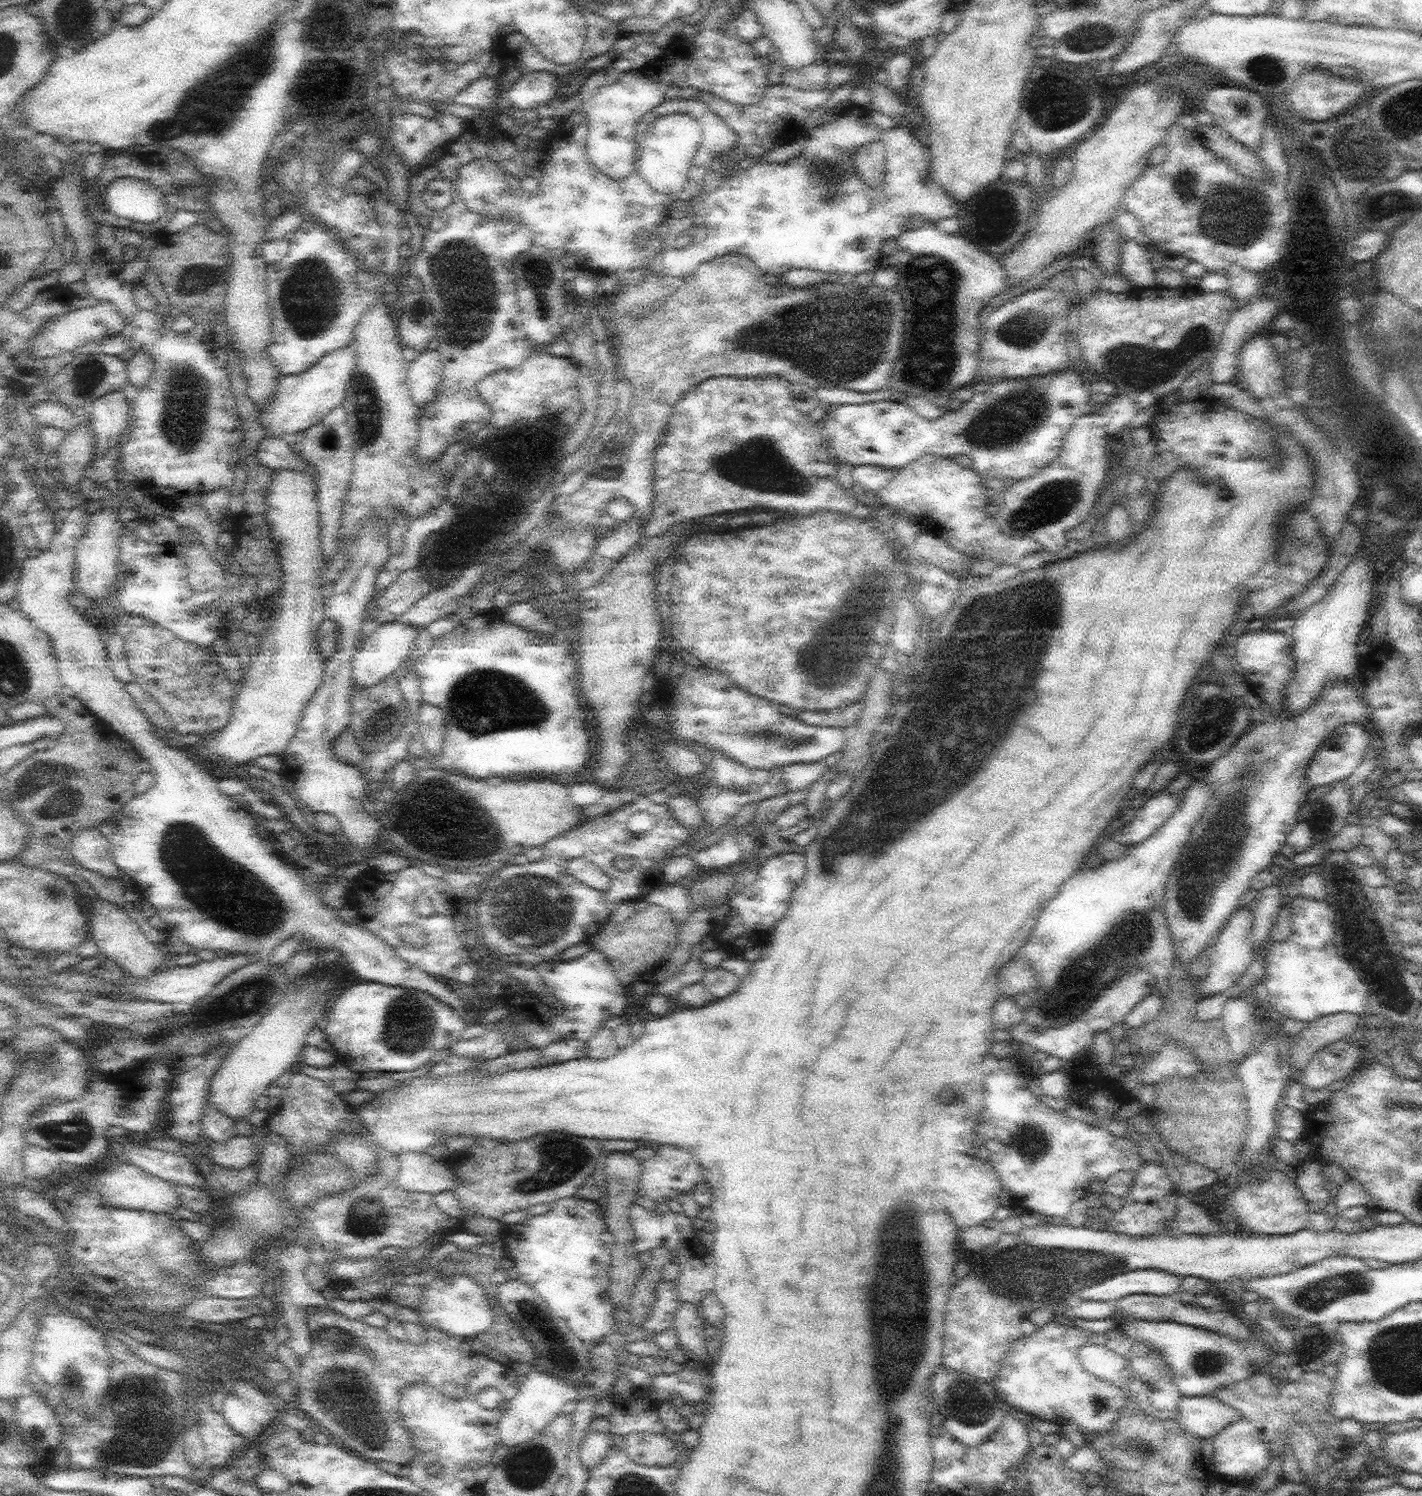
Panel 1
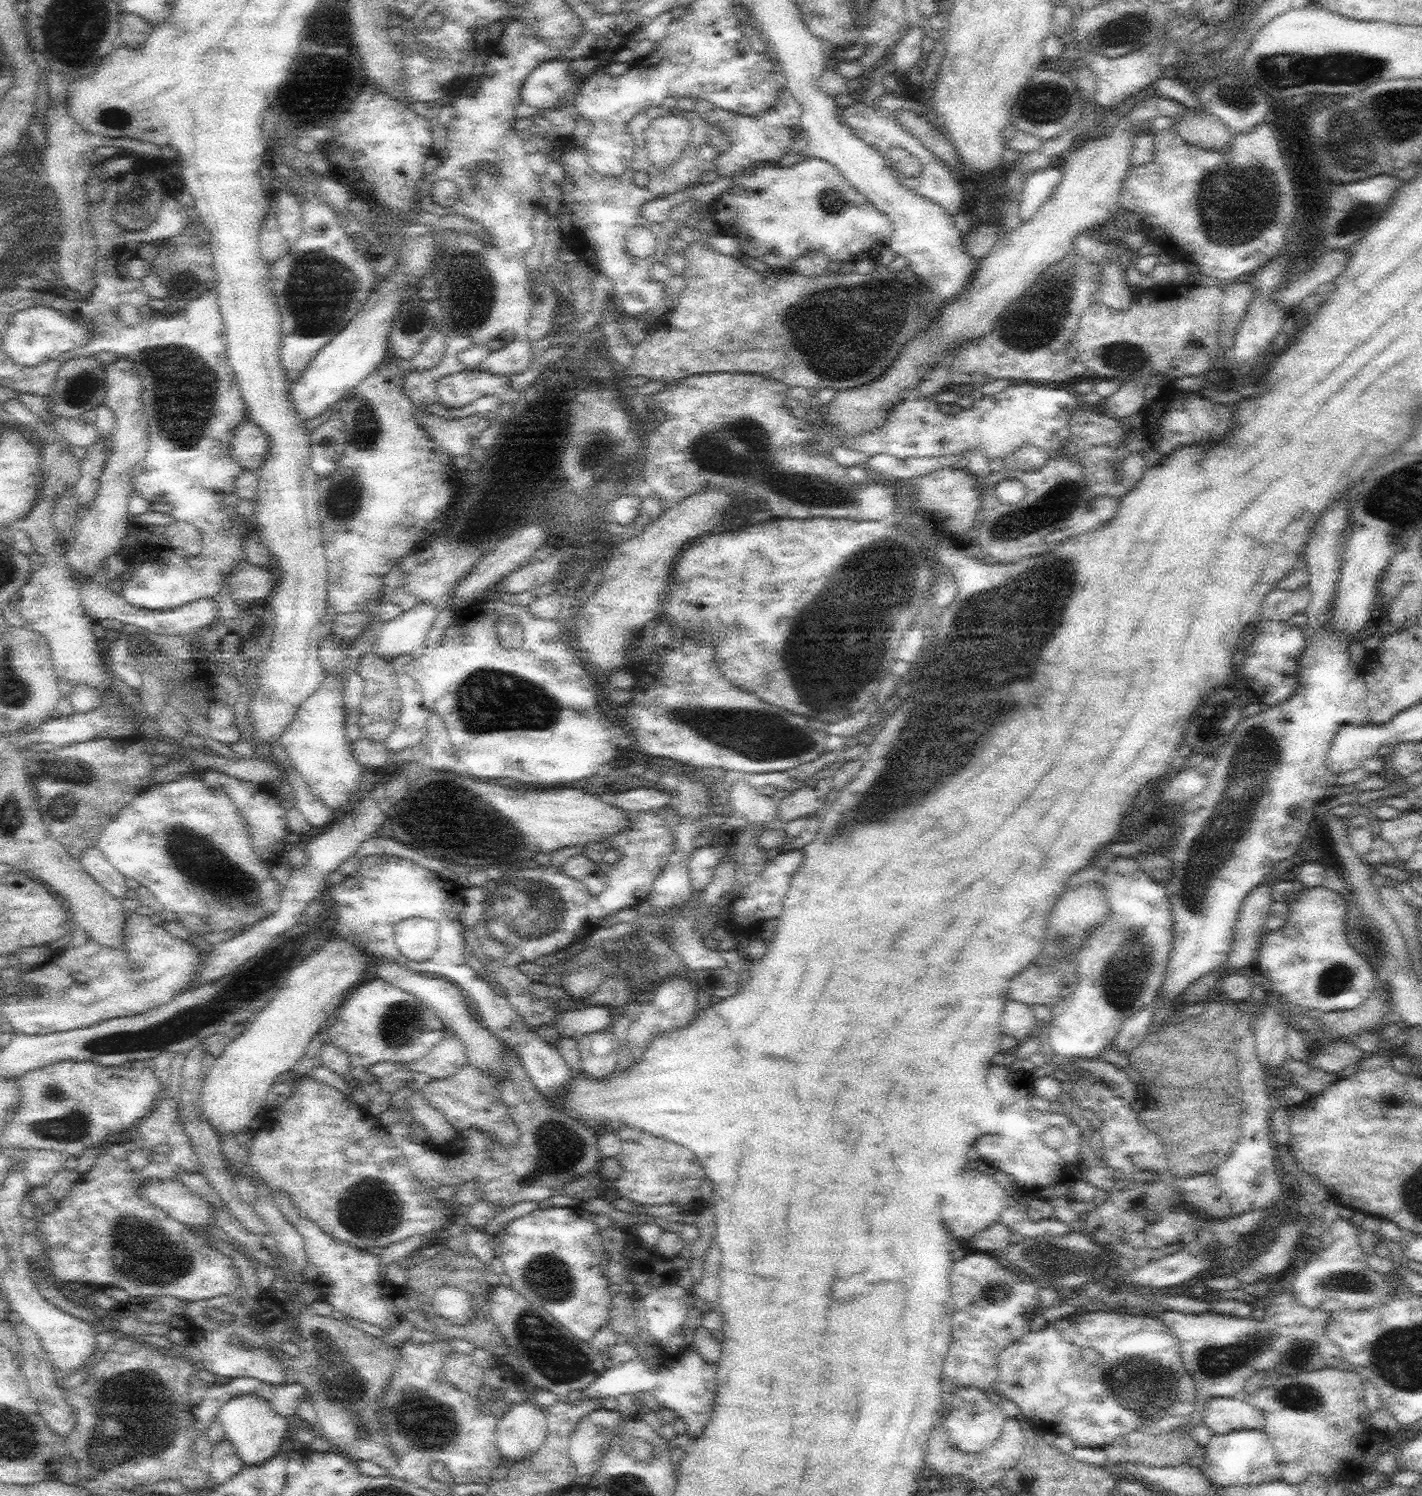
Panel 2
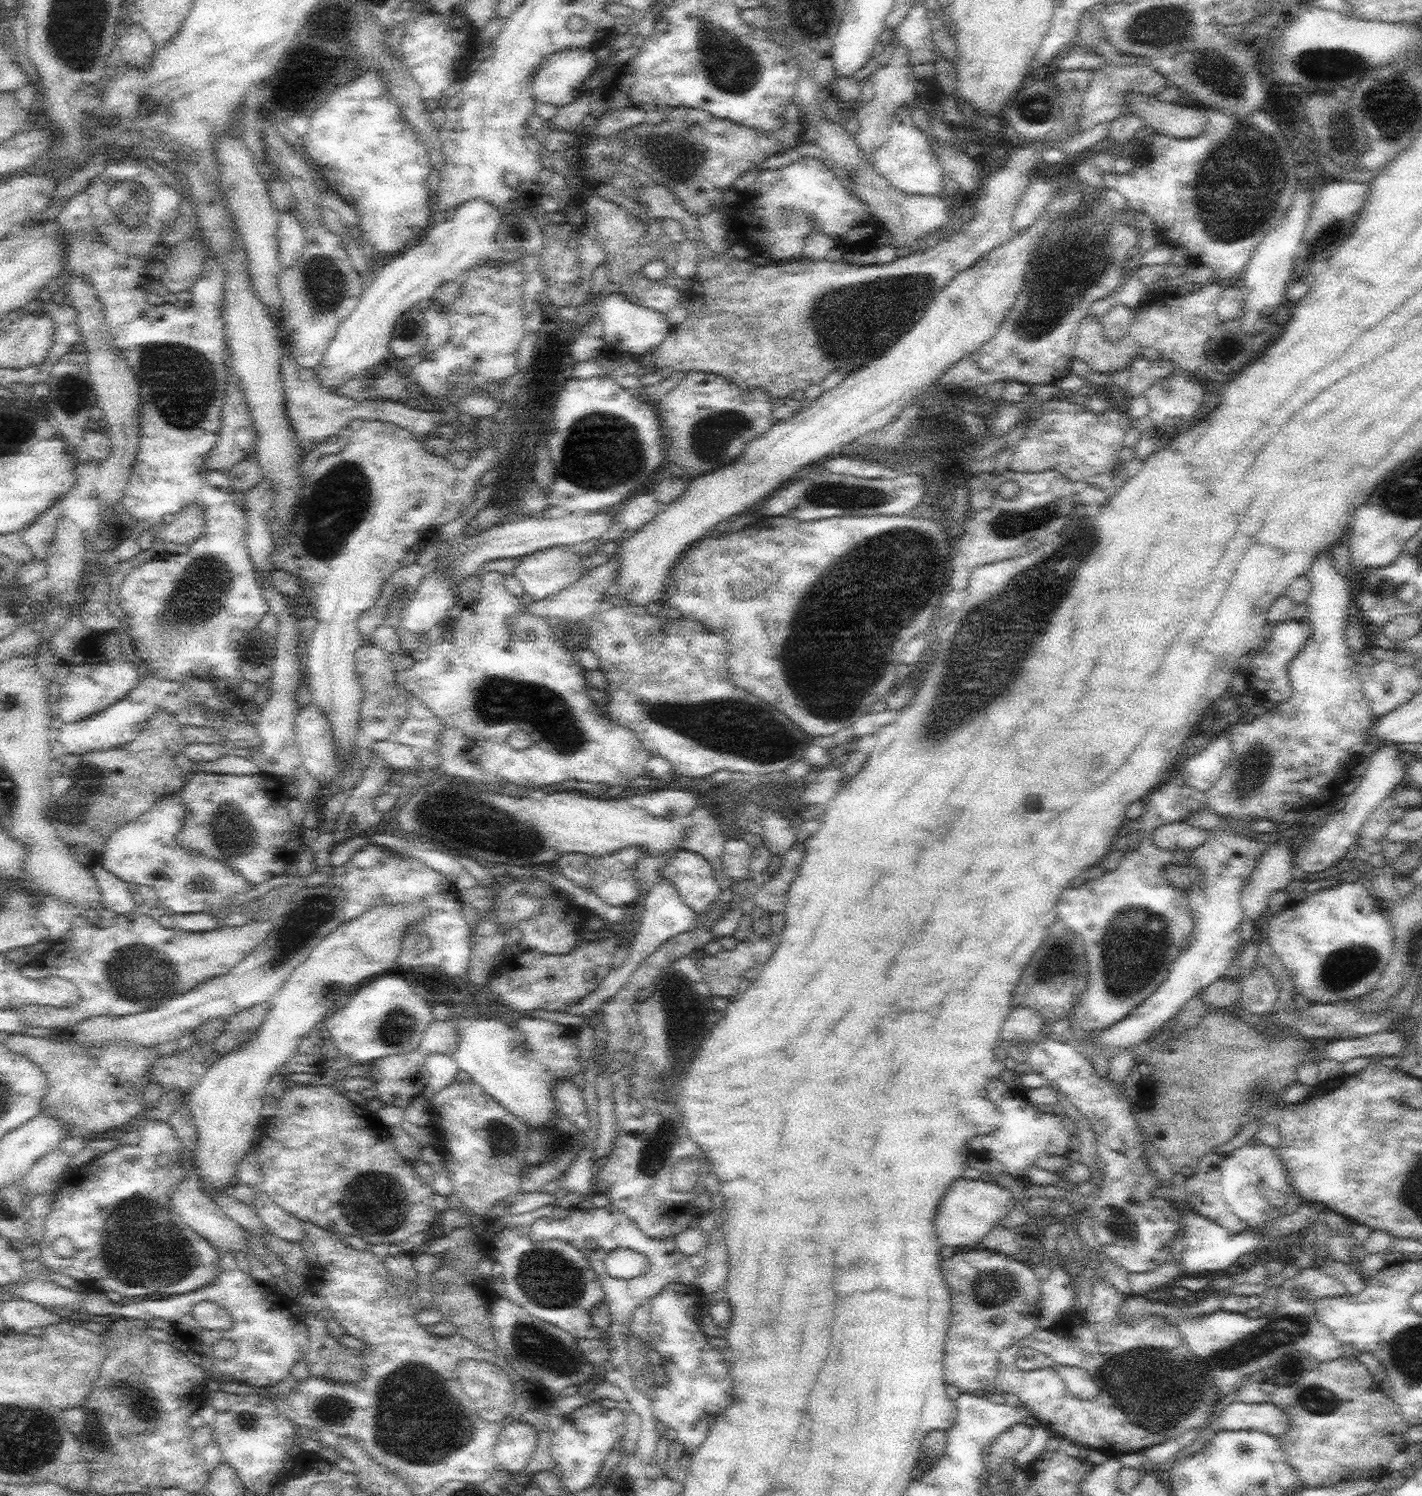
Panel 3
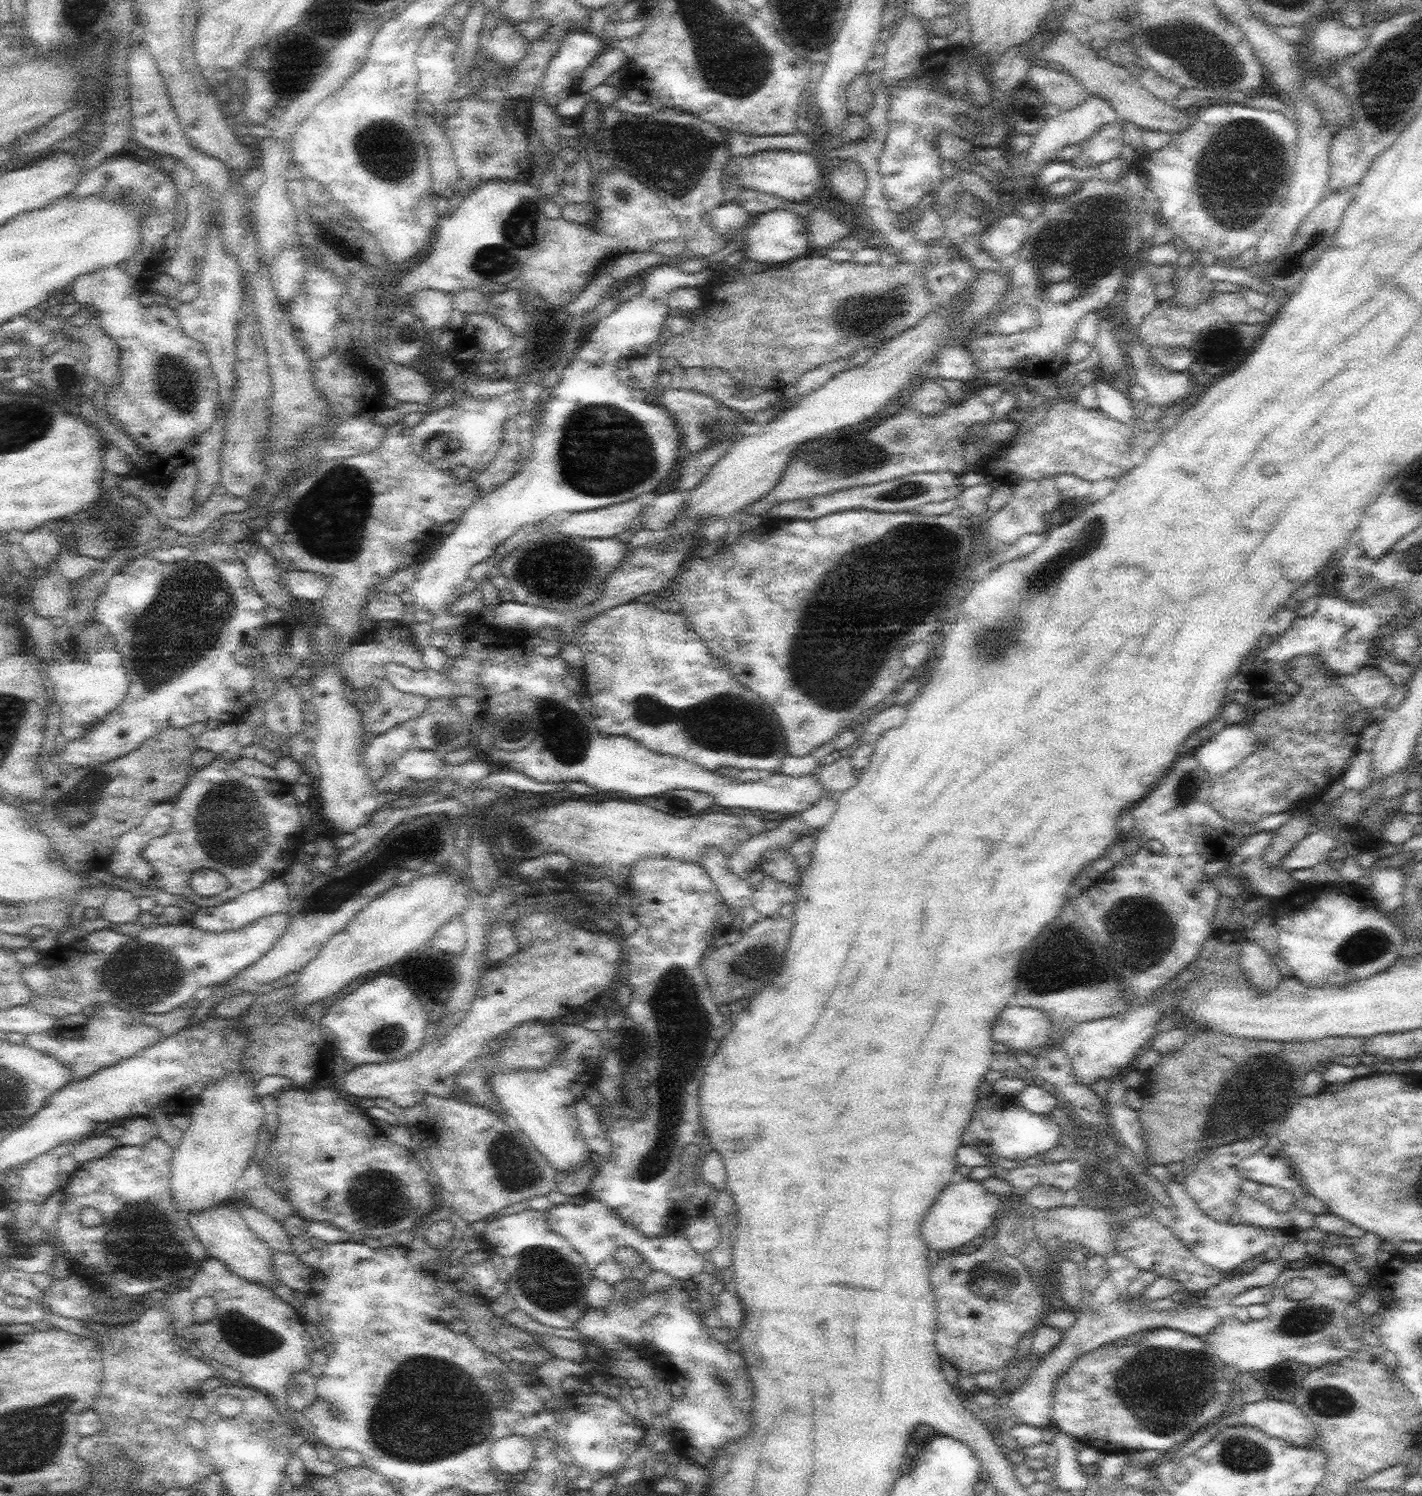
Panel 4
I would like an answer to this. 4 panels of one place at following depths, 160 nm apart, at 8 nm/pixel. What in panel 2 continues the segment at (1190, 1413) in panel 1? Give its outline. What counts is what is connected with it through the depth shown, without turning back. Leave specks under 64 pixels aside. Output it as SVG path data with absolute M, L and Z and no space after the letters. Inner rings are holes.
M1241 1396L1213 1398L1202 1417L1202 1424L1215 1435L1228 1434L1241 1429L1264 1429L1264 1412L1248 1404Z

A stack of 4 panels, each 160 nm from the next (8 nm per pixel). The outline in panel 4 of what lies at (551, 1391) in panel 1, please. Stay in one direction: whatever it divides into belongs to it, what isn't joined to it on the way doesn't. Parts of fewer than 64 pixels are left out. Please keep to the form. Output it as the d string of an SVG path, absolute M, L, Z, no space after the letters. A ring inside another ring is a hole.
M513 1435L494 1443L491 1459L496 1468L514 1475L531 1467L535 1452L535 1445L528 1438Z

